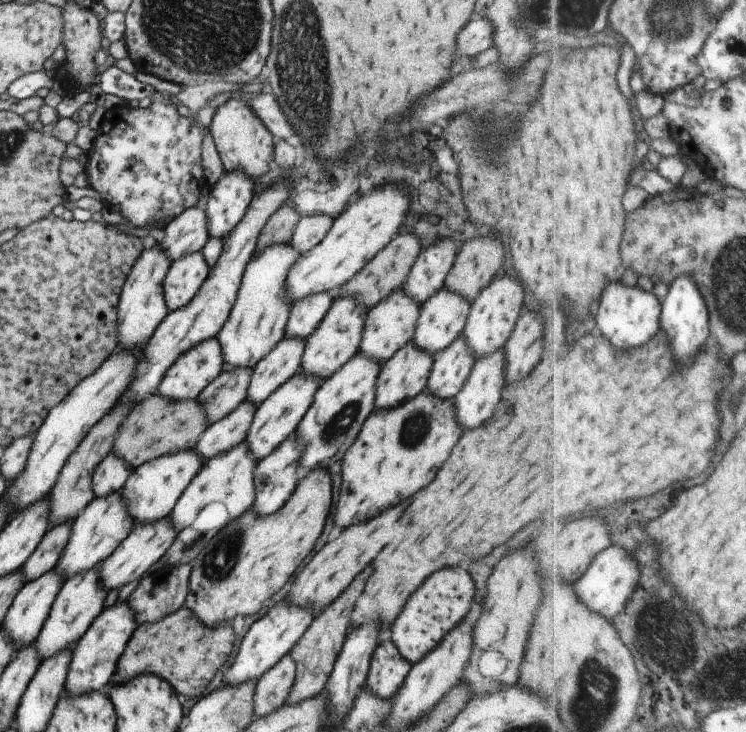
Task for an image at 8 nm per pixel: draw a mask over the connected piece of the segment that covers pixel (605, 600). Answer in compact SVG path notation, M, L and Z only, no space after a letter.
M619 544L611 545L603 552L600 552L593 561L593 564L585 571L585 574L576 582L575 588L580 599L591 609L601 612L613 620L617 614L621 614L627 608L627 602L637 584L639 584L639 563L631 558L629 546Z

